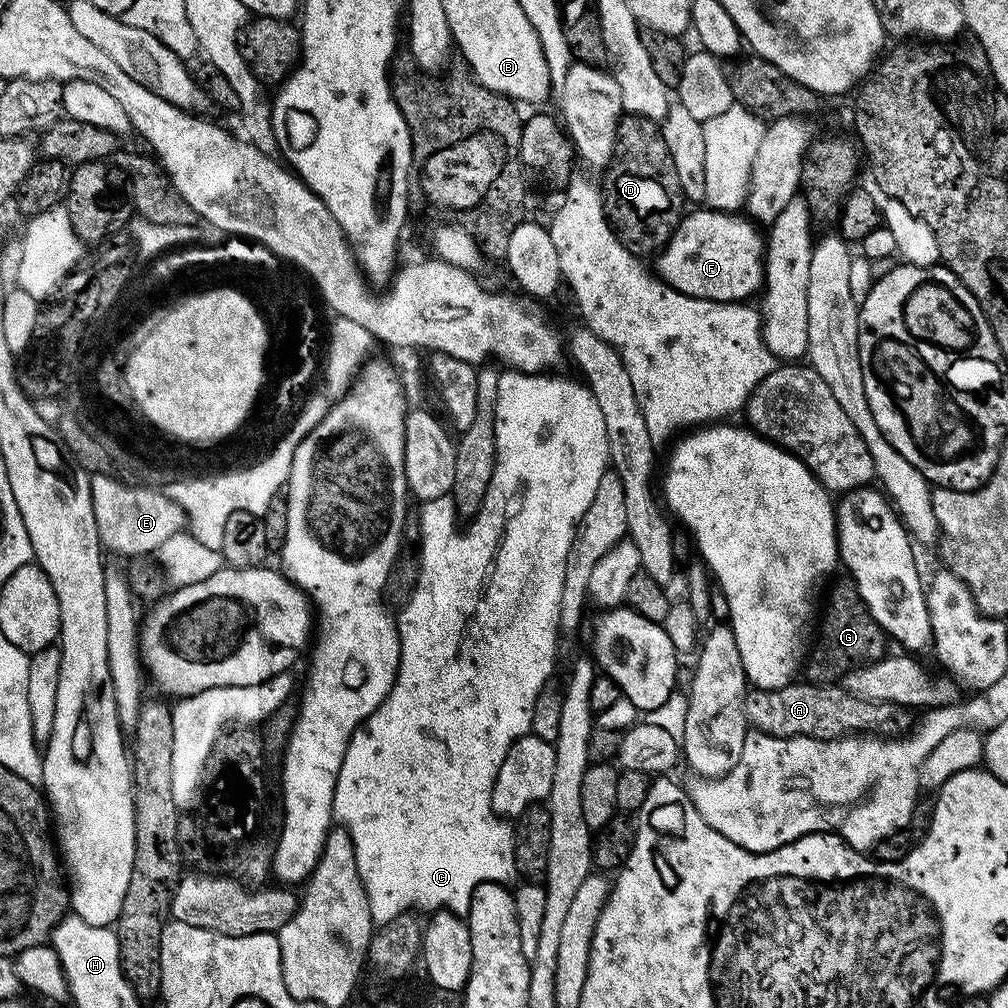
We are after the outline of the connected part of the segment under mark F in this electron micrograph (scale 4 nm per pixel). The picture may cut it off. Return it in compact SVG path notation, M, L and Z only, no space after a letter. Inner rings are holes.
M707 206L701 209L701 212L689 211L681 219L679 226L676 227L676 233L668 239L667 246L660 249L655 257L655 260L657 259L655 271L664 283L674 290L699 300L713 300L723 304L751 301L753 299L751 296L755 292L757 295L764 287L766 240L761 229L747 215L718 212Z

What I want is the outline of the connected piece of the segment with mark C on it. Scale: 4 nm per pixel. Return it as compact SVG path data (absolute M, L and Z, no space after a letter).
M515 370L501 371L498 378L498 402L496 403L496 465L494 466L494 474L490 486L486 490L484 500L480 503L480 509L477 510L475 516L467 521L468 529L463 532L456 525L458 521L458 513L456 503L452 501L451 495L439 496L433 500L425 500L419 505L420 507L420 577L416 580L416 589L412 592L412 597L408 600L408 605L401 610L400 616L398 612L398 627L400 630L400 665L398 666L398 674L394 686L390 690L390 694L384 700L383 704L378 706L378 710L374 710L374 714L363 717L359 728L353 732L346 754L342 758L342 766L338 770L338 778L334 786L334 802L332 803L332 819L337 825L346 829L348 836L352 839L354 846L354 858L358 866L358 874L362 886L366 890L366 898L370 902L370 914L372 915L373 925L379 926L390 922L390 918L394 918L398 914L409 910L420 910L416 908L428 908L427 910L447 910L454 913L455 916L464 918L468 915L468 907L472 901L474 890L480 884L486 882L494 882L495 884L504 884L508 882L511 876L517 875L516 859L514 858L514 828L507 819L501 818L492 811L492 787L496 781L498 770L502 766L502 762L506 758L506 754L510 750L512 743L520 736L529 735L532 727L532 715L534 714L534 702L538 698L538 690L542 690L542 686L547 680L553 679L554 672L552 667L556 664L556 632L560 628L560 603L562 602L562 582L566 582L566 558L570 554L570 546L572 540L576 536L576 528L580 524L582 514L586 514L586 509L590 507L590 501L594 498L594 493L598 490L598 482L602 482L602 474L609 471L610 461L608 458L608 439L606 438L606 422L602 422L602 410L598 410L598 402L594 402L591 390L583 383L575 384L572 380L563 380L560 376L552 376L556 374L537 374L534 372L517 372Z

